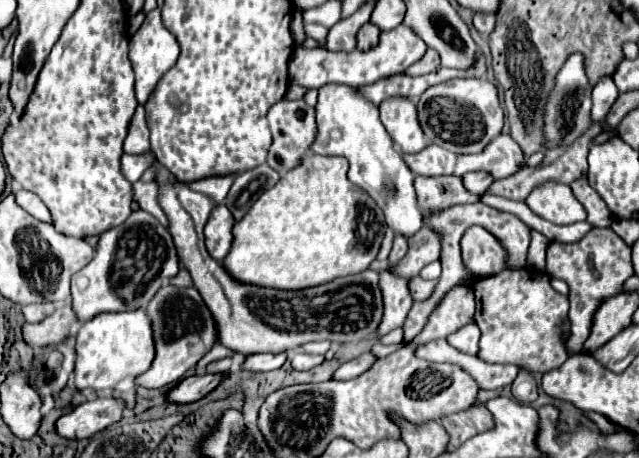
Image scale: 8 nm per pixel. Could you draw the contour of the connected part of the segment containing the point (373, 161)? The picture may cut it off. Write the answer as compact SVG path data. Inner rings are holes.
M330 83L322 85L318 93L318 139L314 141L312 153L346 157L350 163L348 179L376 201L376 205L384 211L388 227L406 237L414 235L414 231L424 225L422 211L418 209L414 195L414 175L404 163L402 155L394 149L392 139L378 117L378 107L364 95L360 95L356 87L350 85Z

